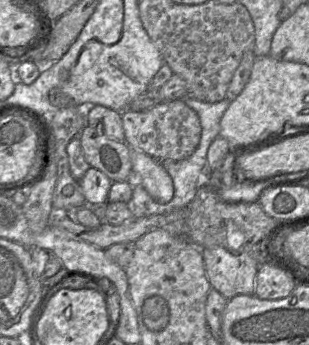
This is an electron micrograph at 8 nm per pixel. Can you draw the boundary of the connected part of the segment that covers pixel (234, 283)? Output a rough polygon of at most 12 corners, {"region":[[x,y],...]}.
{"region":[[222,246],[201,249],[212,288],[254,294],[261,262]]}

